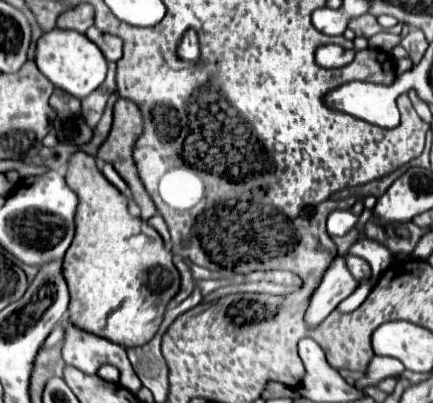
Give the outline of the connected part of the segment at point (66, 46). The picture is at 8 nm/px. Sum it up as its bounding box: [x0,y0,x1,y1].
[36,28,106,98]

